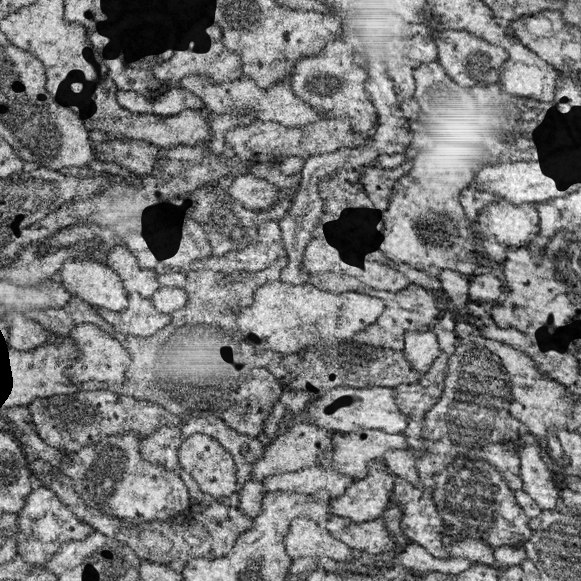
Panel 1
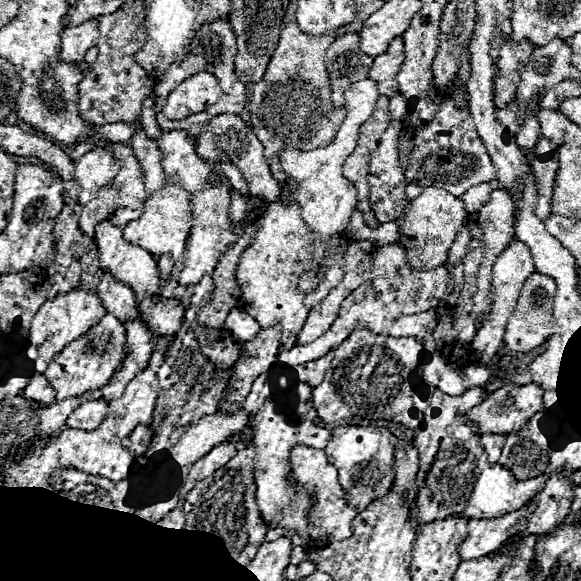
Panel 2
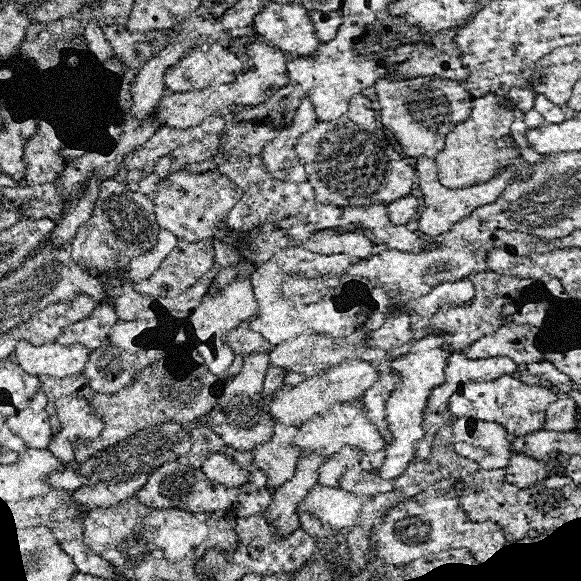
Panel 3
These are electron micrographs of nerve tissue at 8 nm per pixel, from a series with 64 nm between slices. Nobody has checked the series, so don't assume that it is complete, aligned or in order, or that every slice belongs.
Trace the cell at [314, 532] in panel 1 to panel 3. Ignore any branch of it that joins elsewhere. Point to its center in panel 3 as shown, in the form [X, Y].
[337, 507]

